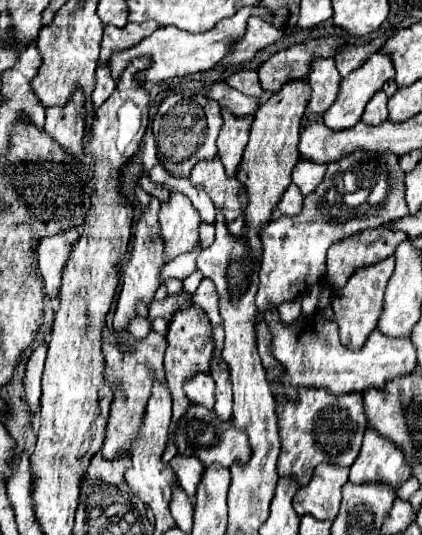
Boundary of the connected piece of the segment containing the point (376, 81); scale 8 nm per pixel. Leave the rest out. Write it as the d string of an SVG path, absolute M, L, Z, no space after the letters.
M374 54L362 68L342 80L338 100L324 112L324 124L330 130L346 130L360 122L368 100L382 90L384 82L394 76L394 66L386 56Z

